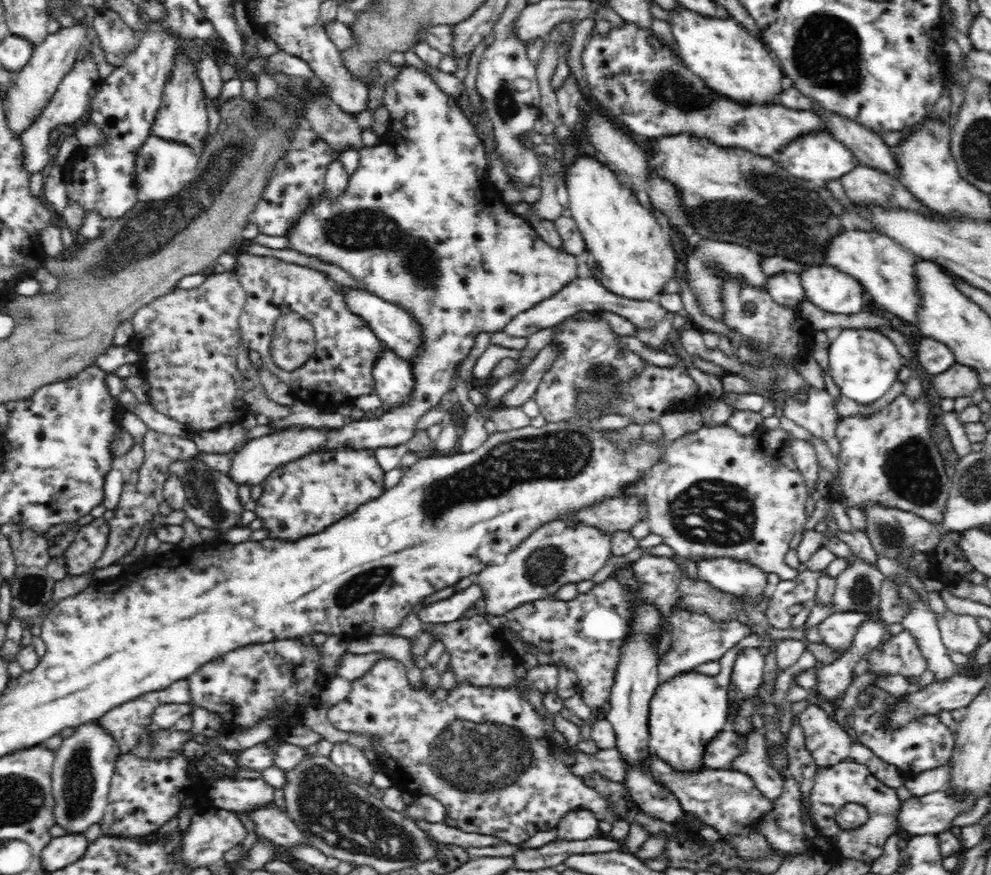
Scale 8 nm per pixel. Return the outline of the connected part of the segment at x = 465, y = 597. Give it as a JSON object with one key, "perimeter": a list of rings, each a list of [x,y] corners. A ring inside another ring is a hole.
{"perimeter":[[[474,581],[468,588],[456,591],[446,599],[423,606],[417,614],[422,623],[454,622],[461,618],[464,610],[468,610],[482,600],[482,587]]]}

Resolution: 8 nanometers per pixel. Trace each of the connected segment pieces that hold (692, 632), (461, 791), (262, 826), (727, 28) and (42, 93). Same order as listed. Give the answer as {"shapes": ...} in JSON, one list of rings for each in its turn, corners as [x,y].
{"shapes":[[[[674,612],[669,617],[669,623],[673,631],[673,650],[666,653],[664,660],[657,666],[660,681],[668,680],[681,671],[690,671],[703,662],[719,660],[739,640],[748,636],[749,632],[747,625],[739,621],[726,622],[724,625],[713,624],[710,617],[690,612]]],[[[382,657],[378,662],[374,663],[363,675],[362,678],[352,681],[352,690],[346,700],[339,701],[336,706],[328,708],[328,721],[333,725],[333,728],[341,732],[356,732],[356,734],[368,734],[372,738],[372,744],[378,748],[380,752],[380,760],[382,760],[382,770],[384,774],[392,774],[388,776],[394,787],[397,787],[401,792],[412,792],[413,794],[423,794],[431,796],[446,807],[447,817],[456,820],[457,828],[463,832],[486,834],[488,836],[497,836],[509,842],[510,844],[522,844],[534,834],[542,831],[550,831],[557,828],[560,820],[569,814],[572,810],[584,809],[590,810],[598,821],[614,822],[622,818],[613,810],[612,803],[603,795],[594,790],[593,787],[586,785],[584,779],[578,777],[570,770],[569,762],[564,748],[557,747],[557,742],[552,738],[552,735],[557,732],[554,726],[553,716],[542,716],[537,710],[536,704],[532,700],[524,698],[524,688],[534,688],[538,693],[555,693],[558,684],[558,667],[556,665],[541,664],[536,668],[532,668],[532,672],[528,670],[526,676],[520,676],[514,684],[508,684],[507,687],[478,687],[473,684],[456,684],[452,690],[442,690],[438,688],[436,692],[426,692],[426,688],[418,688],[414,690],[408,682],[406,676],[406,666],[398,659]]],[[[274,799],[266,805],[252,807],[249,811],[240,813],[245,813],[248,818],[252,819],[259,838],[274,842],[281,849],[287,850],[298,844],[308,844],[306,837]]],[[[678,6],[670,12],[668,26],[676,38],[679,56],[684,64],[718,93],[730,99],[761,104],[772,103],[776,95],[780,96],[784,73],[778,60],[762,40],[732,16],[725,19],[712,18]]],[[[75,23],[69,27],[62,27],[54,34],[47,34],[47,37],[34,48],[30,60],[17,73],[17,80],[14,81],[13,88],[9,90],[9,106],[4,116],[7,126],[14,131],[14,134],[21,136],[21,132],[26,130],[31,123],[31,118],[38,114],[39,110],[46,108],[56,92],[62,78],[71,71],[76,61],[76,52],[86,39],[86,23]]]]}

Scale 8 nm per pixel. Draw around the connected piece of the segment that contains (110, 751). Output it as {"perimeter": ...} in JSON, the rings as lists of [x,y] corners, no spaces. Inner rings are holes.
{"perimeter":[[[98,720],[75,728],[74,734],[66,737],[62,746],[55,752],[54,766],[51,767],[51,789],[55,800],[55,825],[70,833],[83,833],[90,826],[101,822],[107,807],[110,781],[114,772],[116,758],[122,754],[110,734],[98,726]]]}

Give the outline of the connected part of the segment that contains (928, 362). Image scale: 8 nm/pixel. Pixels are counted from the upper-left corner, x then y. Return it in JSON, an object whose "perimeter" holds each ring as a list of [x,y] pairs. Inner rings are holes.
{"perimeter":[[[927,337],[920,340],[916,355],[918,362],[922,365],[922,370],[930,375],[943,373],[957,363],[954,354],[946,344]]]}

